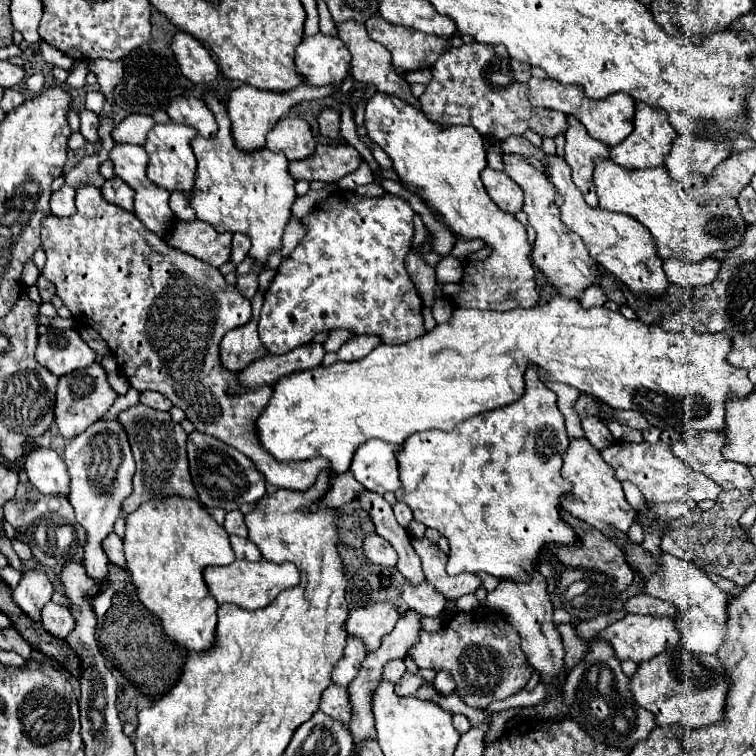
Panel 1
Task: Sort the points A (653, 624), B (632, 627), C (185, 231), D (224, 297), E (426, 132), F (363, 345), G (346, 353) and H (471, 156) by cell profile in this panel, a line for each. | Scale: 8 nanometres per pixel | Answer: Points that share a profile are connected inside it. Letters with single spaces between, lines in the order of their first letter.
A B
C
D
E H
F G

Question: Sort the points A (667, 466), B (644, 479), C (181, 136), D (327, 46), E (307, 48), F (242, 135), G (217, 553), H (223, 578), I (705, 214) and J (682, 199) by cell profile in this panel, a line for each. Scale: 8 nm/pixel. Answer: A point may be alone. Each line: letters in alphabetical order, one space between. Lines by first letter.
A B
C
D E
F
G
H
I J

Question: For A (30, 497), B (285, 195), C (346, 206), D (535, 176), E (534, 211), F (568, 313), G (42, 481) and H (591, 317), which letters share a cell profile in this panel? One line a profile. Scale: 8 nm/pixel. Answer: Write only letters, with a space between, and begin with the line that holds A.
A
B
C
D E
F H
G

